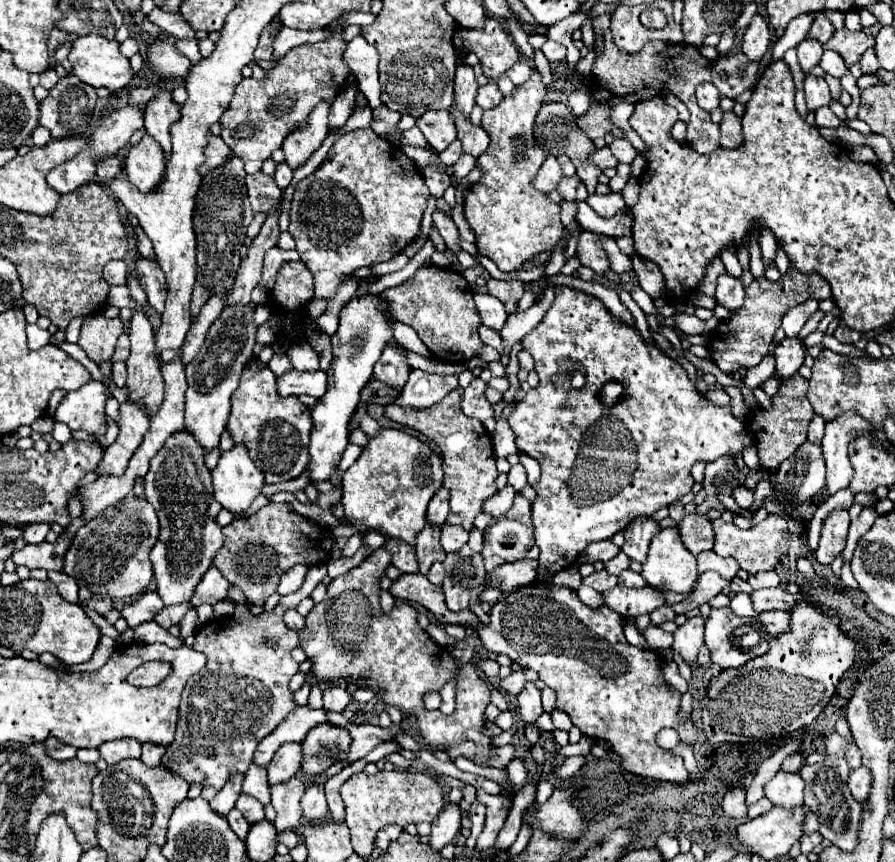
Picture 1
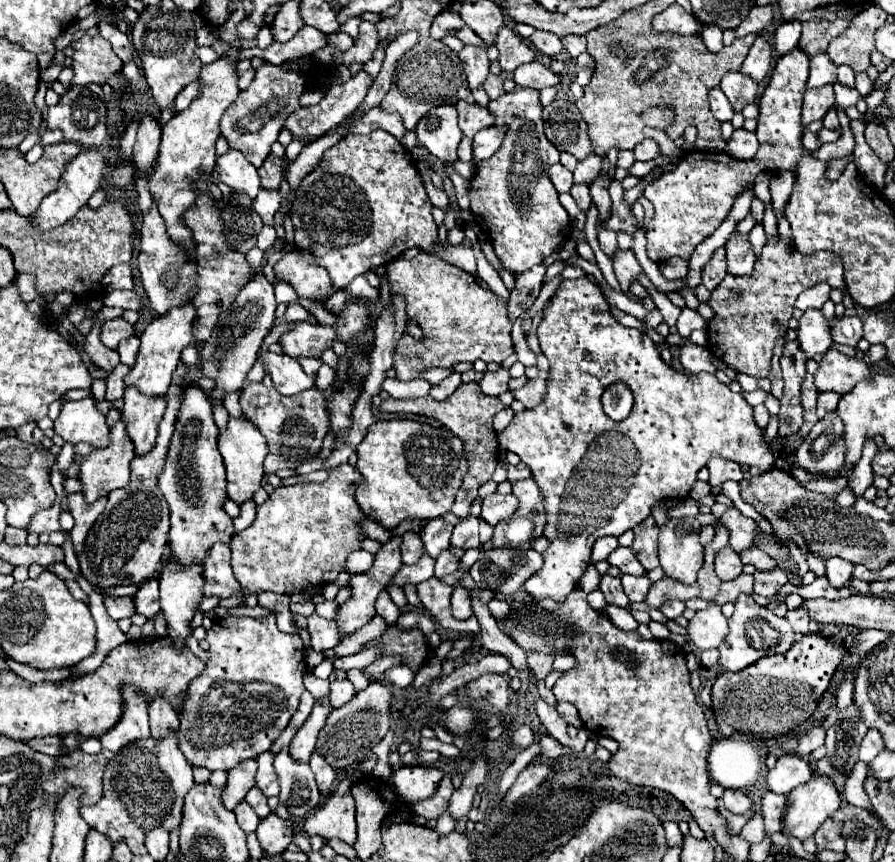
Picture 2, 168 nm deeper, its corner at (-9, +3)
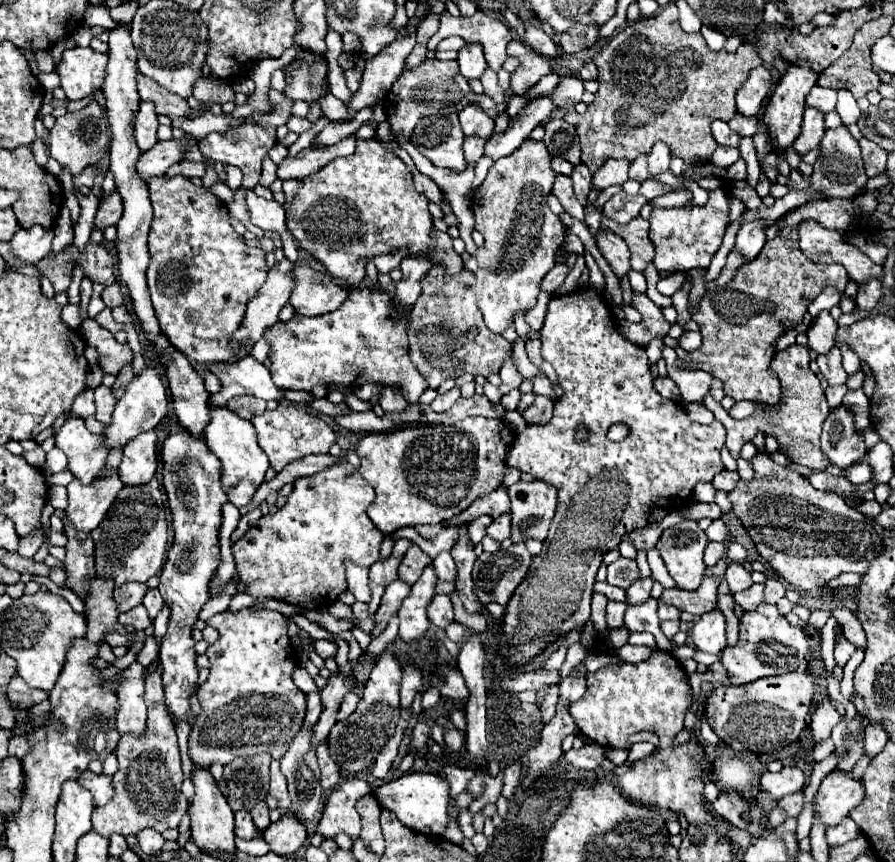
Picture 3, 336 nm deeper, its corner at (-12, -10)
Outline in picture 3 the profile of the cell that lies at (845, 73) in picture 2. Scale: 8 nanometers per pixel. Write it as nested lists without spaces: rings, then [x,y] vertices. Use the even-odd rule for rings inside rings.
[[[838,90],[836,112],[838,112],[840,120],[844,122],[844,126],[856,124],[856,120],[860,118],[860,108],[858,108],[858,104],[856,104],[856,98],[854,98],[848,90]]]

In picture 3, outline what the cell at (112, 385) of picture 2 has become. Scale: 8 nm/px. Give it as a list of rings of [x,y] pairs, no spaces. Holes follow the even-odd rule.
[[[98,386],[94,390],[94,402],[96,402],[96,420],[108,424],[116,406],[116,398],[112,396],[112,390],[106,386]]]

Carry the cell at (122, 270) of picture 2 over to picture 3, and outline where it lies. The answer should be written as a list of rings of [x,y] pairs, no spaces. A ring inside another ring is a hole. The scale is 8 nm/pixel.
[[[110,284],[106,286],[106,290],[102,292],[102,300],[108,308],[116,308],[116,306],[122,306],[124,304],[124,296],[122,296],[122,288],[120,284]]]

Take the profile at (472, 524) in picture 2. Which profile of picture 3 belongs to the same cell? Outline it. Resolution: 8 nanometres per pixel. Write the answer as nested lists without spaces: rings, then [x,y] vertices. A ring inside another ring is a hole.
[[[480,516],[474,522],[470,522],[468,532],[470,532],[470,540],[474,544],[480,544],[480,540],[486,536],[486,528],[490,526],[490,522],[492,522],[492,516]]]

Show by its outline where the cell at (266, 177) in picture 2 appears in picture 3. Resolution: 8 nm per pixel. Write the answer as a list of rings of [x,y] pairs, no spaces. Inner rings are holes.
[[[266,158],[262,162],[262,178],[260,178],[260,184],[262,186],[270,186],[274,180],[276,180],[276,164],[270,158]]]

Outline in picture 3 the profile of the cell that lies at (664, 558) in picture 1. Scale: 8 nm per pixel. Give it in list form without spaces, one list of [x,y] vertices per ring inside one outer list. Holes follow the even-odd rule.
[[[682,520],[662,532],[656,548],[678,588],[696,590],[700,586],[706,570],[702,560],[706,544],[704,530],[692,520]]]

